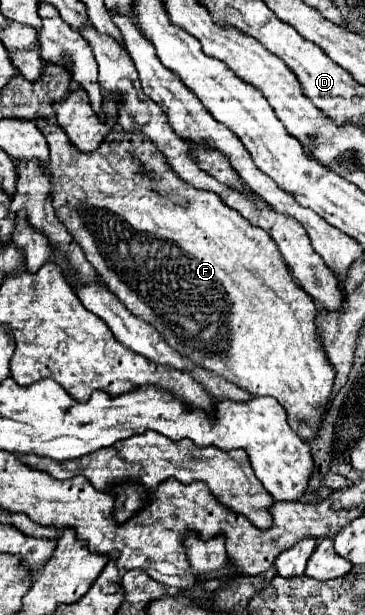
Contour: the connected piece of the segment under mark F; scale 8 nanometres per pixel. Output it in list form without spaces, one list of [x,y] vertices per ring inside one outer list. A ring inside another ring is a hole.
[[[37,117],[35,123],[37,123],[39,131],[43,133],[43,137],[47,139],[47,145],[49,145],[49,165],[47,165],[47,169],[49,169],[49,175],[53,179],[53,207],[57,211],[57,217],[61,217],[63,225],[69,229],[69,233],[73,233],[77,243],[83,247],[83,253],[85,253],[87,261],[95,267],[97,275],[109,287],[109,291],[115,293],[121,299],[121,303],[125,303],[125,307],[133,315],[137,315],[139,319],[153,325],[175,351],[179,351],[181,355],[193,359],[195,365],[201,365],[203,369],[209,369],[209,371],[225,377],[227,381],[235,383],[237,387],[249,391],[255,397],[261,397],[261,395],[273,397],[275,395],[275,399],[287,411],[287,421],[295,429],[295,433],[305,441],[315,437],[315,433],[321,425],[325,407],[329,403],[335,371],[329,365],[329,361],[325,357],[325,351],[321,351],[321,343],[319,343],[319,337],[315,333],[317,307],[315,307],[313,299],[299,285],[295,285],[295,281],[289,275],[289,269],[287,269],[277,245],[273,243],[273,239],[263,229],[249,225],[249,221],[245,221],[233,209],[227,209],[227,205],[221,203],[221,199],[215,193],[195,189],[195,187],[187,185],[185,181],[181,181],[173,173],[173,169],[167,165],[165,157],[157,151],[157,147],[143,133],[129,133],[129,131],[123,131],[123,129],[113,129],[95,151],[83,153],[77,147],[73,147],[67,133],[57,123],[49,123],[43,117]]]

